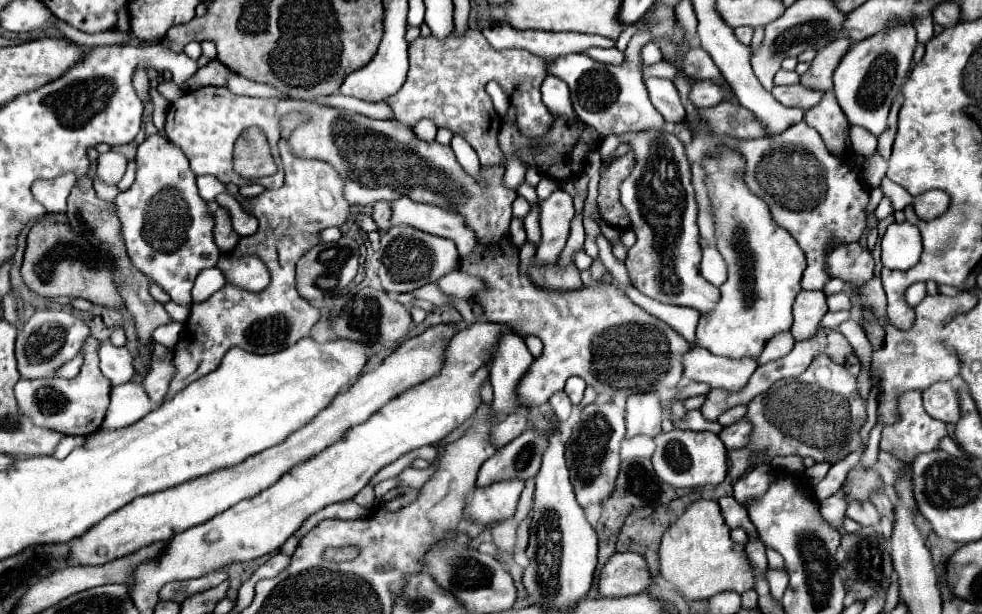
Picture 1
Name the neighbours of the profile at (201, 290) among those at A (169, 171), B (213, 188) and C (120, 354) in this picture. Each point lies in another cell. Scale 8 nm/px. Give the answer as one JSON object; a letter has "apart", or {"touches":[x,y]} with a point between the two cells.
{"A":{"touches":[196,279]},"B":"apart","C":"apart"}

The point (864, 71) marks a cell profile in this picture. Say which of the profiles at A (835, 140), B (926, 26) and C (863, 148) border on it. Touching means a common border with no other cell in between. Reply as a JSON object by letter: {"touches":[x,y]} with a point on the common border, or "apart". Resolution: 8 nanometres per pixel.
{"A":{"touches":[840,107]},"B":{"touches":[916,33]},"C":{"touches":[864,128]}}

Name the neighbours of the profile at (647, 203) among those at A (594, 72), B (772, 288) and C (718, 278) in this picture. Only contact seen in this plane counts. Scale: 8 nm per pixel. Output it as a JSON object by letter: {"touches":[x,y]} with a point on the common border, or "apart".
{"A":{"touches":[644,131]},"B":{"touches":[714,305]},"C":{"touches":[701,274]}}

